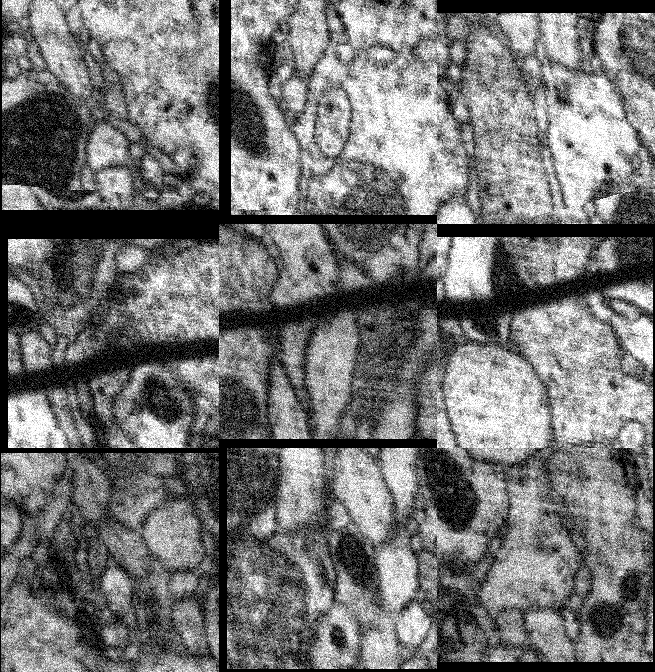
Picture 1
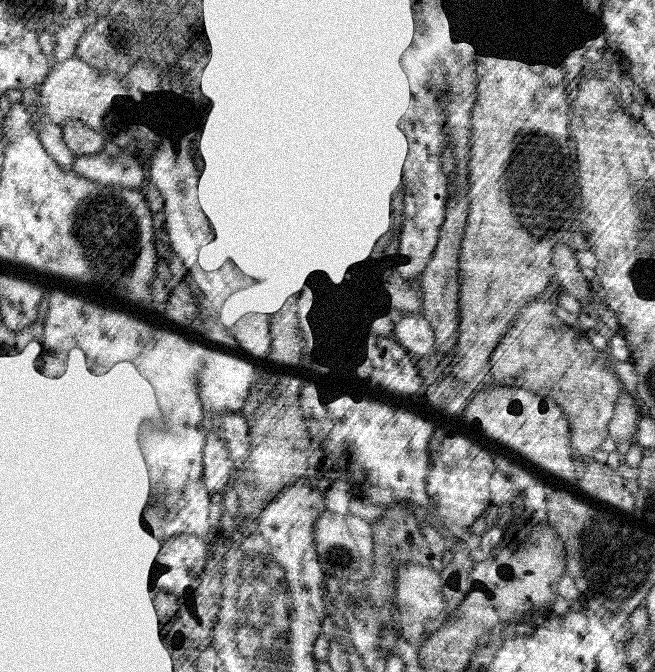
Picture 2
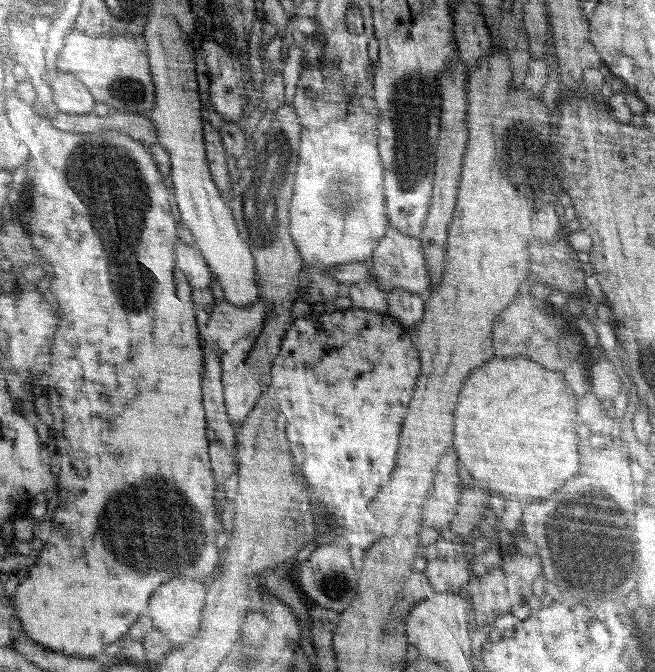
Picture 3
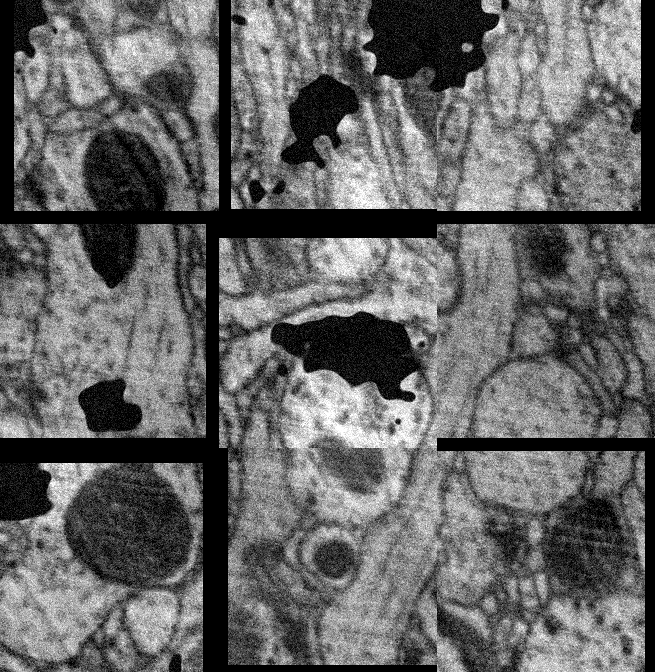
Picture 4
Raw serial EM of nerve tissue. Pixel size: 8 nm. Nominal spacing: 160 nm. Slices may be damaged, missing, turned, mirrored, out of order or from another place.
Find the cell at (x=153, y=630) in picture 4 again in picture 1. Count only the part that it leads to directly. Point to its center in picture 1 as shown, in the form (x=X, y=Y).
(x=172, y=530)

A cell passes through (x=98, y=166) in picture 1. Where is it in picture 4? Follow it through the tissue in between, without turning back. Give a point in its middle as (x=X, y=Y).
(x=86, y=85)

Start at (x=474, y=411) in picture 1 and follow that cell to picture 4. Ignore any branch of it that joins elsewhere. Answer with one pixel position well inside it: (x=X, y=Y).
(x=536, y=430)

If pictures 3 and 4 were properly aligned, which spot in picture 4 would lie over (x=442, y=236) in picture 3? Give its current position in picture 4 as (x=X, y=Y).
(x=452, y=238)

